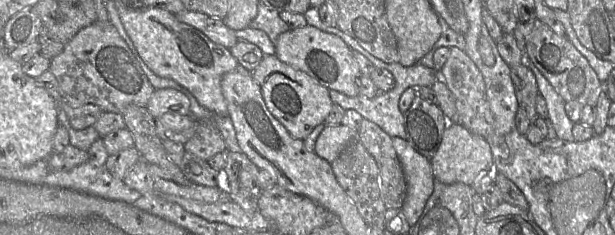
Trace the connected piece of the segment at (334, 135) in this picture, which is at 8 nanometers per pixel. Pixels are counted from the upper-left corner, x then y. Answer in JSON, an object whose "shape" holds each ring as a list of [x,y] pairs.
{"shape":[[[328,125],[320,133],[314,148],[314,152],[330,164],[332,164],[342,153],[342,151],[347,147],[347,145],[358,139],[358,131],[347,126],[347,125]]]}

